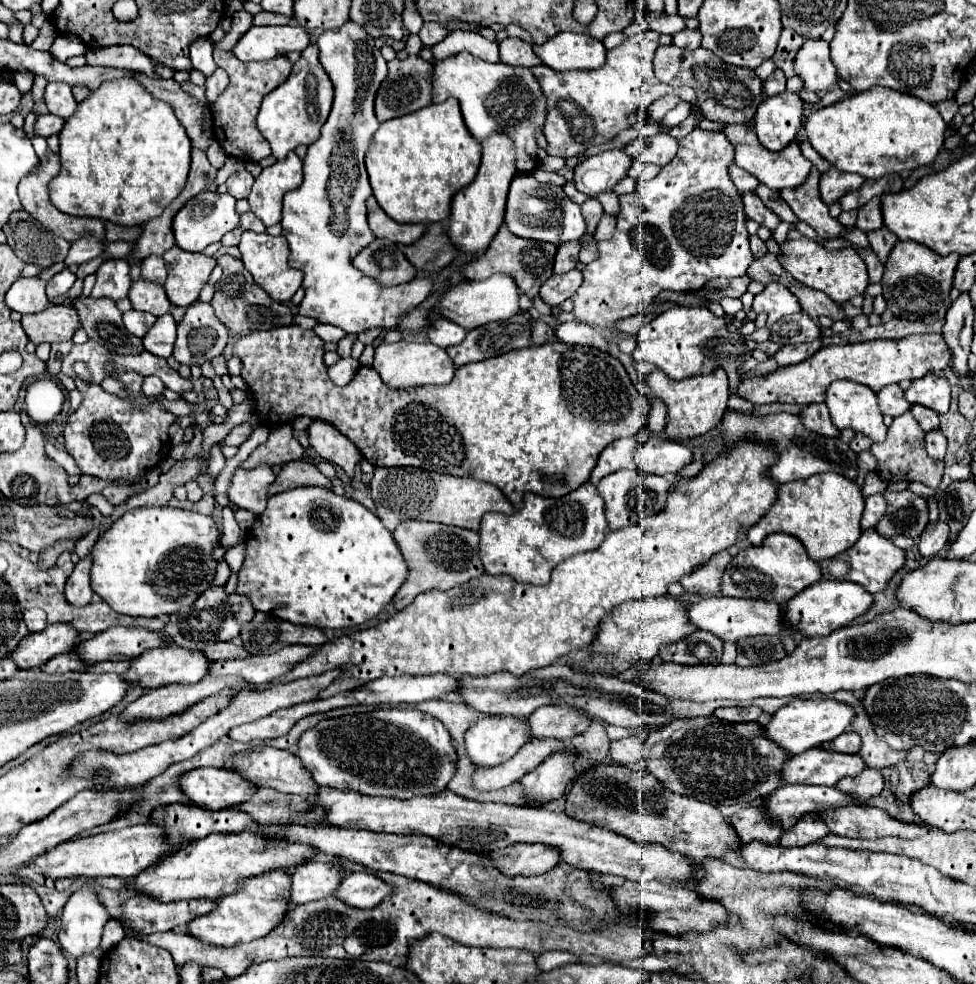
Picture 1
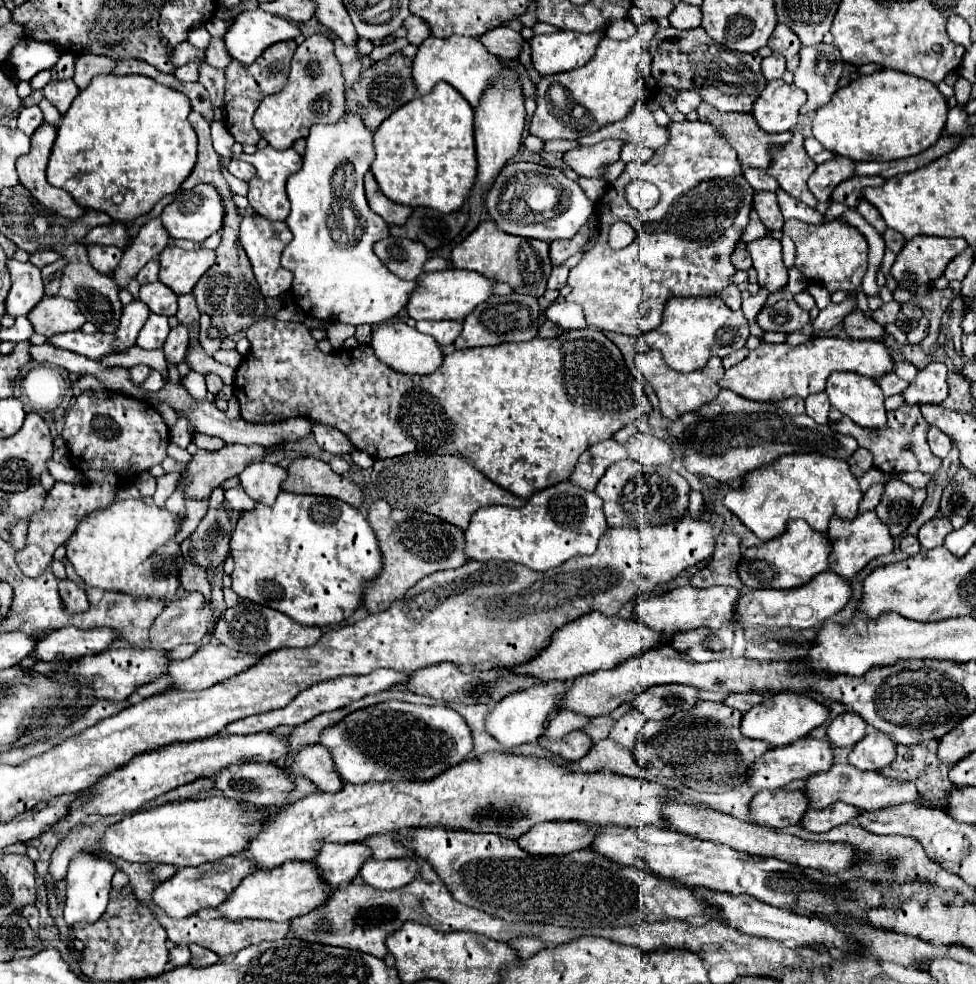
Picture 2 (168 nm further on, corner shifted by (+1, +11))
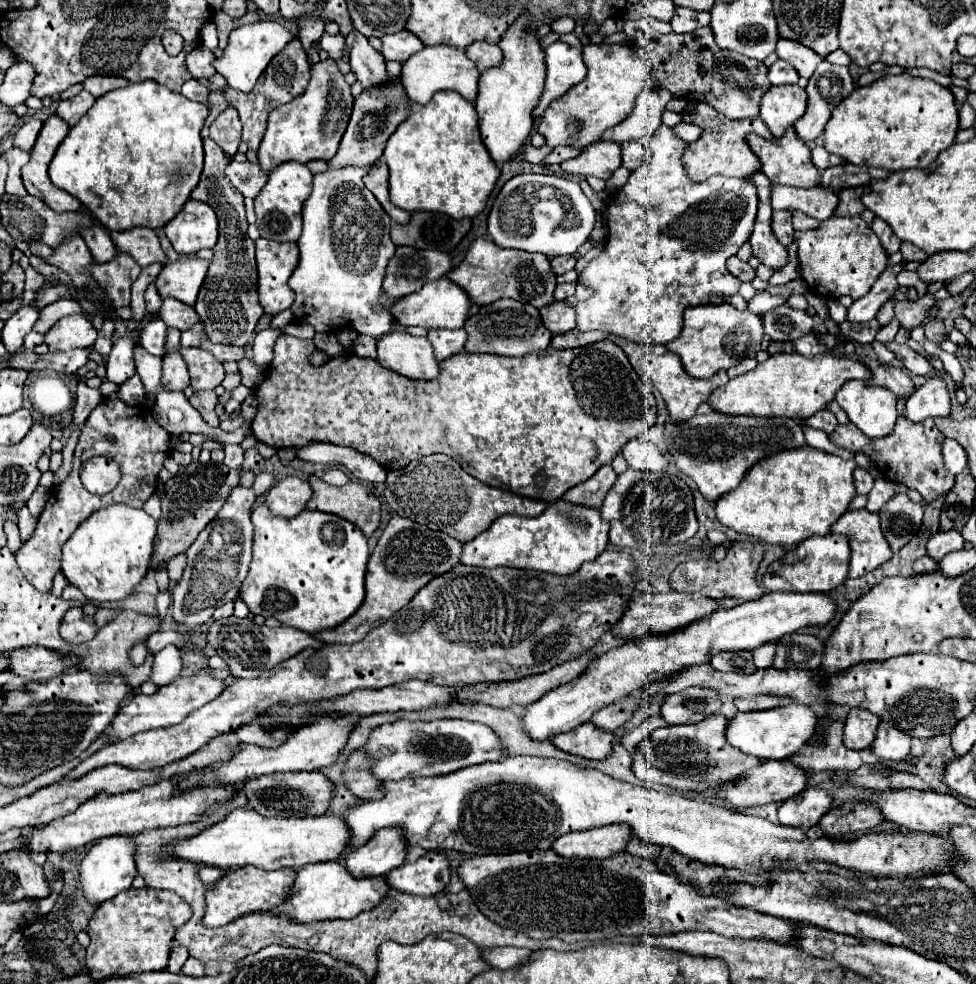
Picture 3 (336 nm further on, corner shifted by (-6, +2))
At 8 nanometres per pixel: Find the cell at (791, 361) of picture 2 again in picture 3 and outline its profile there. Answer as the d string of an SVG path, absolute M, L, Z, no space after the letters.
M776 353L756 369L730 379L724 387L718 387L708 403L712 409L726 415L754 415L754 417L790 417L808 419L820 409L826 409L834 401L834 395L850 379L870 379L868 367L856 359L824 355L800 355L800 353Z

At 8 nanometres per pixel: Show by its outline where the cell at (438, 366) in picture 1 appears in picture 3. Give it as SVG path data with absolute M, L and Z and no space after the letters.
M392 331L378 339L378 361L384 367L388 367L390 371L396 371L396 373L400 373L404 377L412 377L412 379L436 379L440 373L440 367L434 357L430 341L426 337L412 337L406 331Z

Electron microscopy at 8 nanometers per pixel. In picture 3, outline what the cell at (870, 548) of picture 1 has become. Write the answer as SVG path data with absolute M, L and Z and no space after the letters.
M866 509L846 511L834 525L834 533L844 533L850 541L850 571L848 577L856 579L878 565L886 563L892 557L892 549L888 547L882 531L878 513L870 513Z

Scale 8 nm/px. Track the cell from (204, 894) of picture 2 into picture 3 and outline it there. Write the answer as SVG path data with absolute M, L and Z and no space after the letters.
M244 865L234 871L226 871L214 885L206 891L206 913L202 917L204 927L220 927L230 923L232 919L240 915L248 915L254 911L272 911L276 905L280 905L288 897L288 887L292 885L292 877L296 871L292 869L276 869L276 871L264 871L256 869L252 865Z

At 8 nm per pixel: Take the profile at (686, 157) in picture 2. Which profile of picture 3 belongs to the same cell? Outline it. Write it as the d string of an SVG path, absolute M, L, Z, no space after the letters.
M662 125L648 141L650 161L630 173L628 183L608 203L608 239L604 251L578 273L578 281L592 289L592 297L576 305L580 331L608 331L610 335L632 343L666 345L682 331L682 311L686 307L710 305L712 297L728 301L740 291L742 281L726 269L728 257L736 255L742 243L752 235L758 195L750 179L714 175L704 183L692 183L684 171L682 155L688 143L672 127Z

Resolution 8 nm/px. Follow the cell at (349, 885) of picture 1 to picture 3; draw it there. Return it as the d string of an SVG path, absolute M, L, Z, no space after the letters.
M428 851L416 863L404 863L386 875L392 889L408 895L436 895L450 879L448 861L438 851Z

